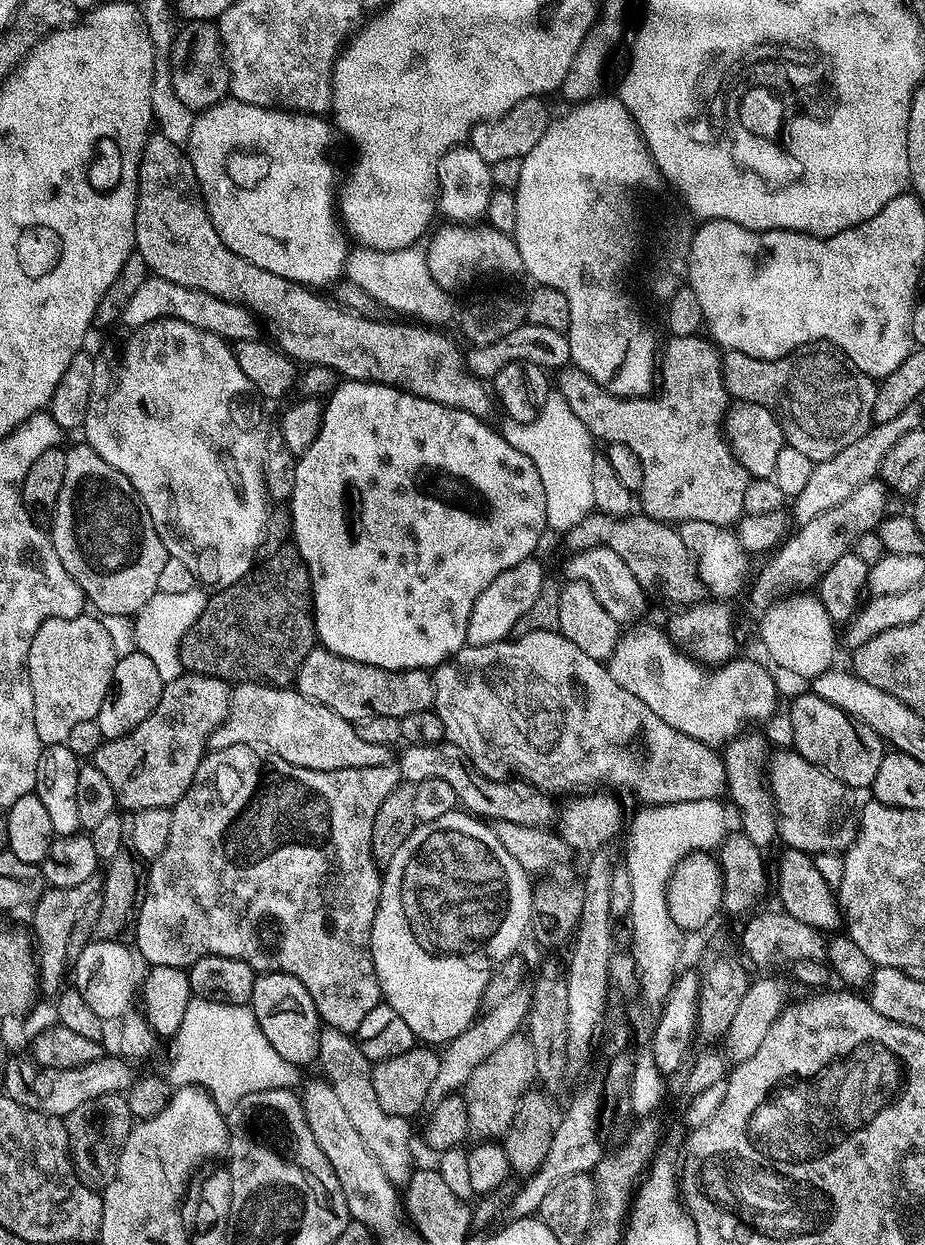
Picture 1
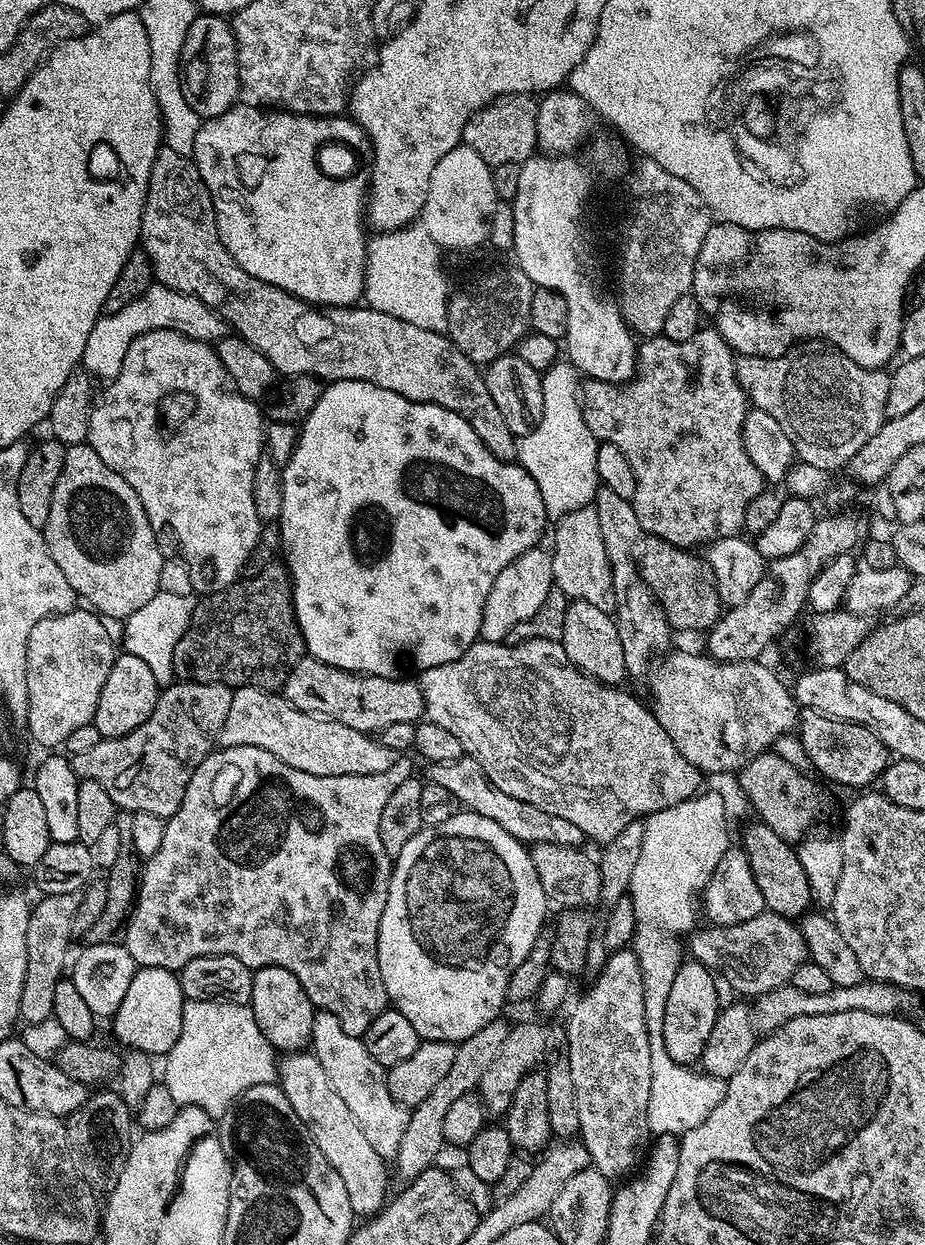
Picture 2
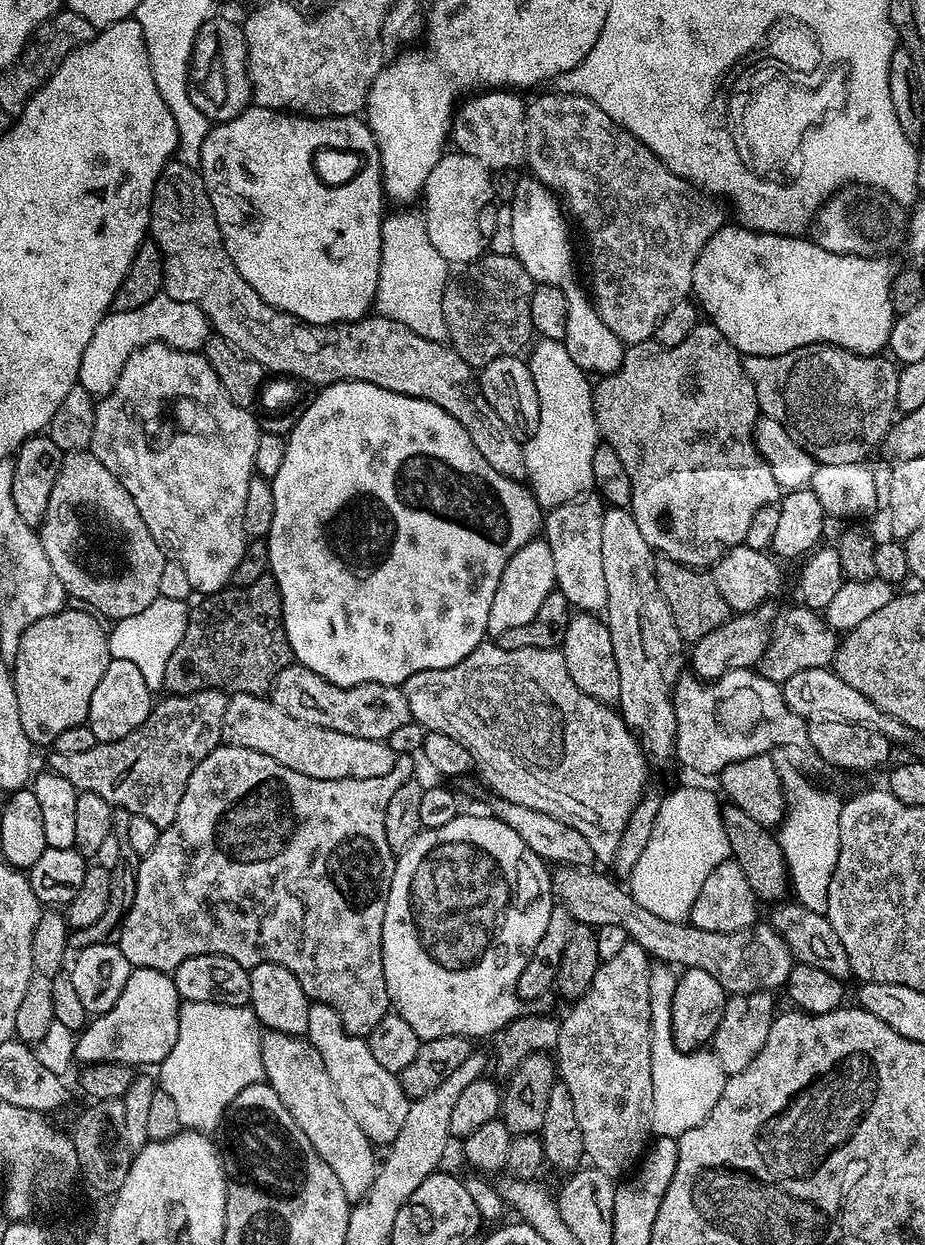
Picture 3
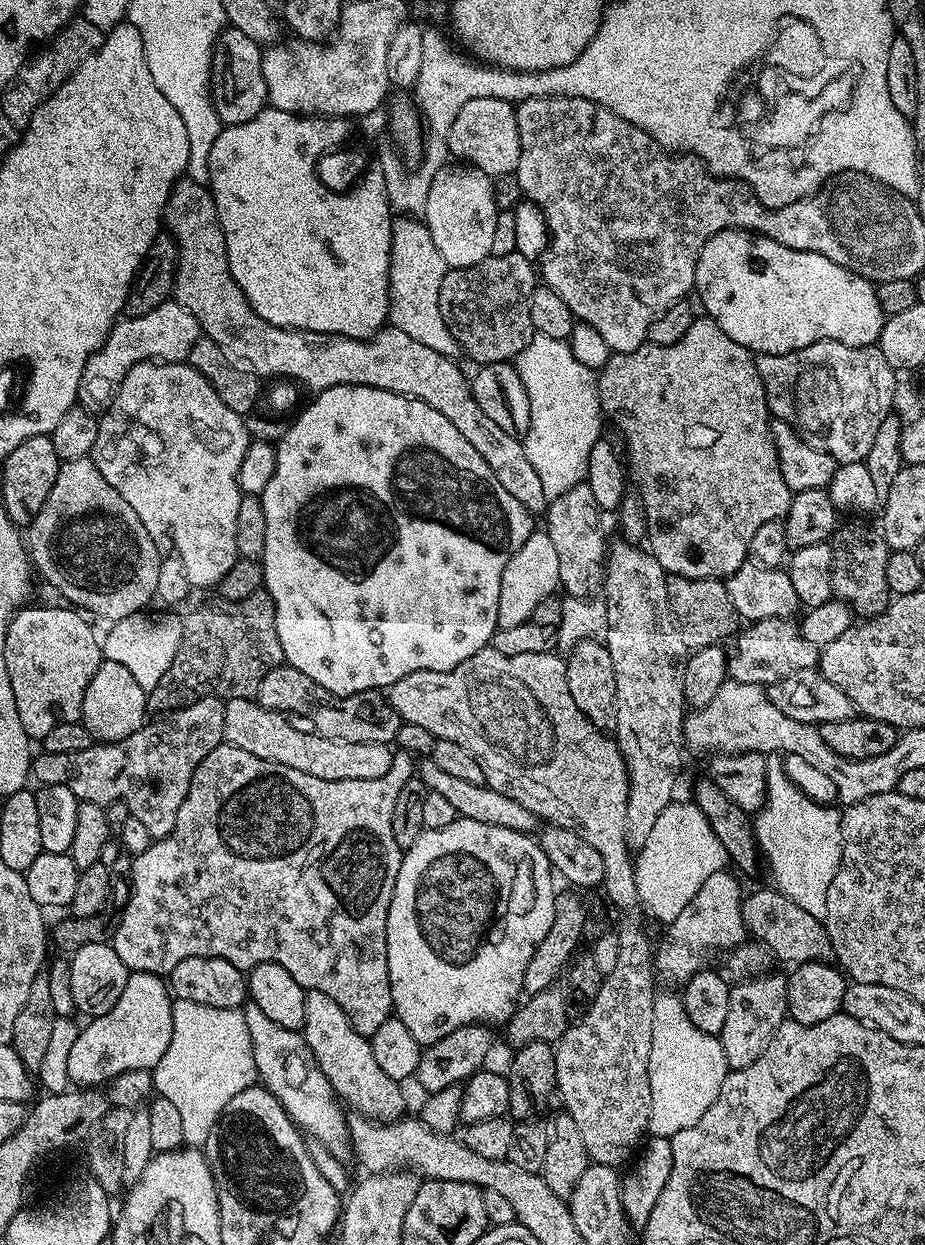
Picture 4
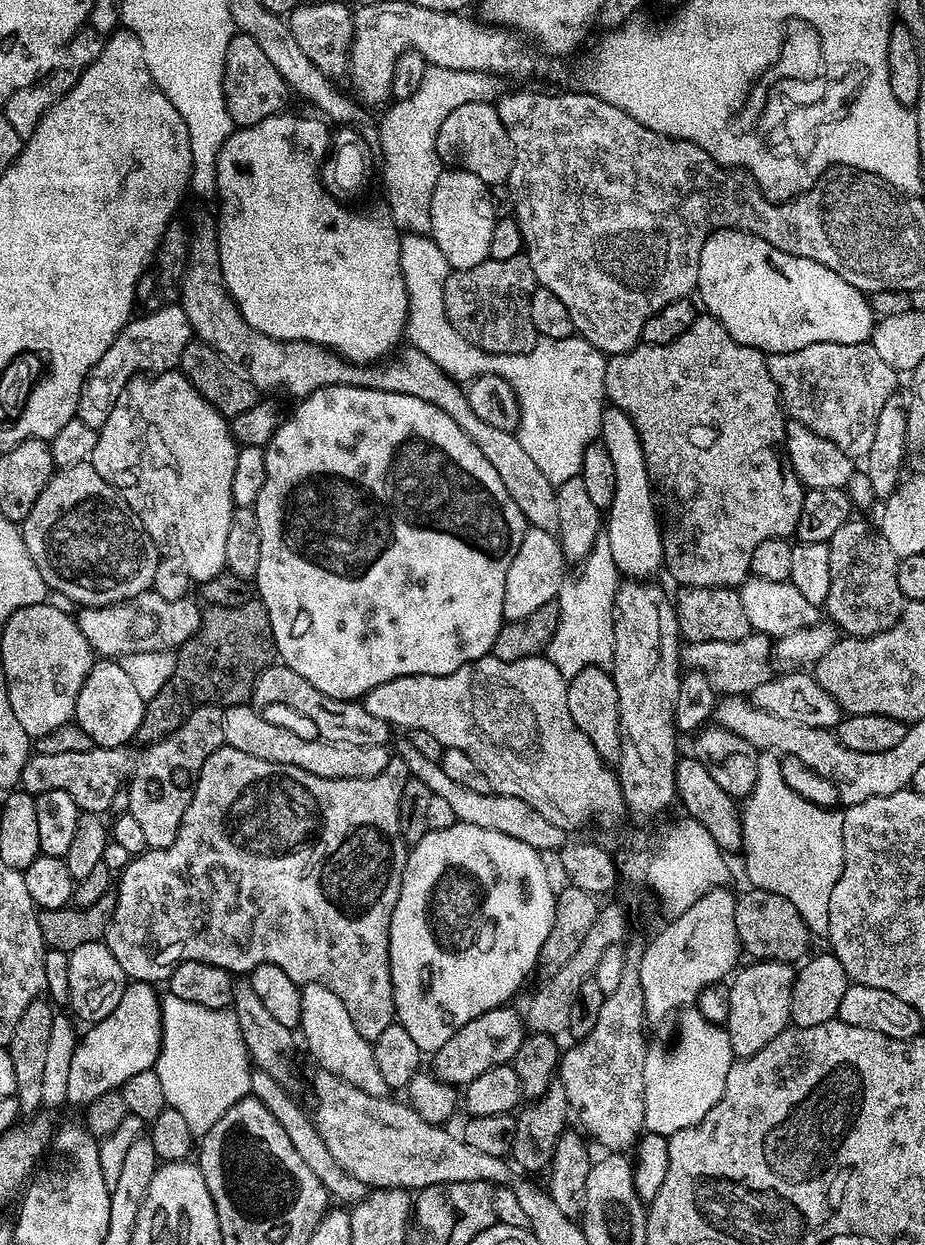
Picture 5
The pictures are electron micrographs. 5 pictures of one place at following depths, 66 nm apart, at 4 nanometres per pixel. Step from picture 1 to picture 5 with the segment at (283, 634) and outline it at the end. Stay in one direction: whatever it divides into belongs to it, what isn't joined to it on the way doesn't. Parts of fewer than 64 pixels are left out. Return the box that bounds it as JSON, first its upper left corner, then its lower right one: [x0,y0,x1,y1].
[135,598,276,746]

